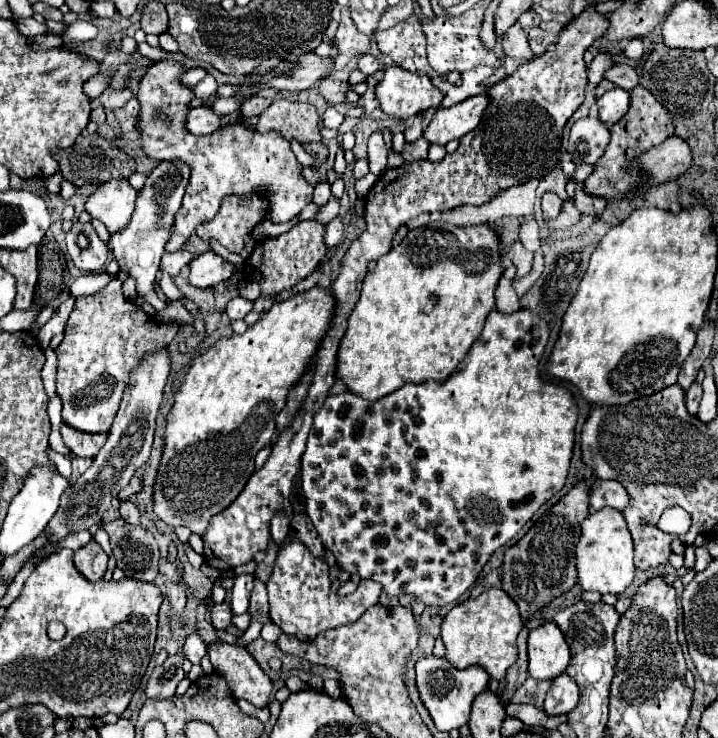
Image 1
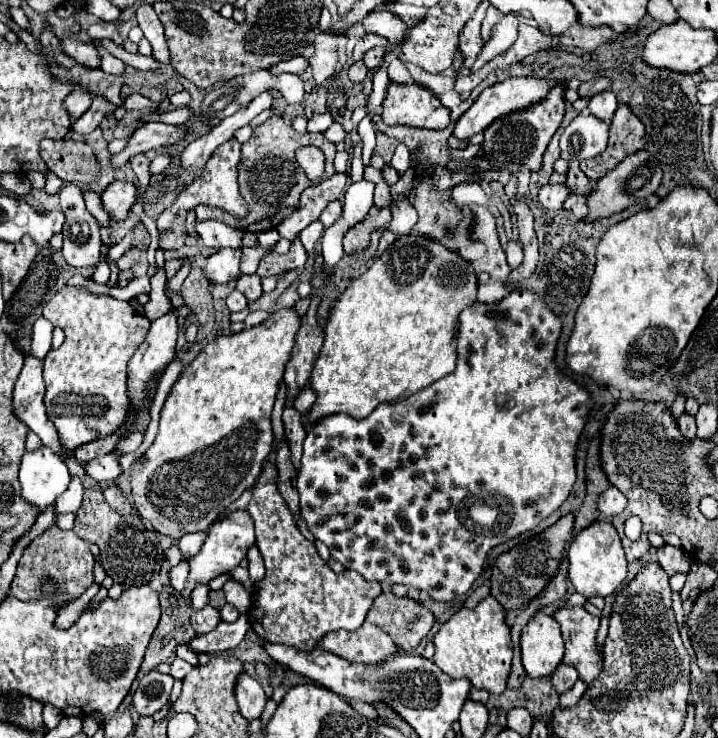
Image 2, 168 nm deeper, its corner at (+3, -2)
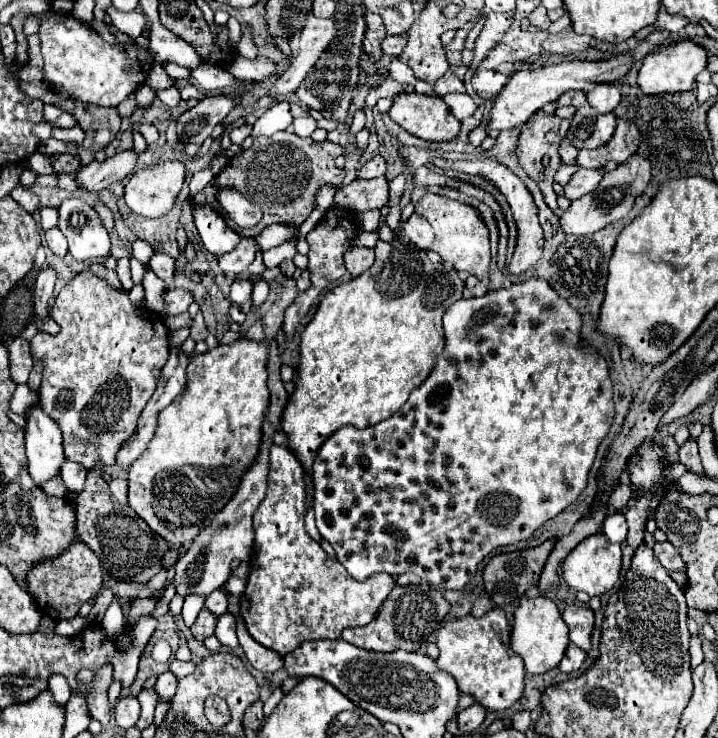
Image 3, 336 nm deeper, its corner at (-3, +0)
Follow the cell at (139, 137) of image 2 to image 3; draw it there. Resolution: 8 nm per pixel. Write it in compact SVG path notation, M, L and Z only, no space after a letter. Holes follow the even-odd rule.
M134 148L122 150L104 162L90 162L88 166L82 166L82 170L76 174L76 182L80 188L100 192L112 182L120 182L126 176L130 176L136 168L136 162L138 152Z

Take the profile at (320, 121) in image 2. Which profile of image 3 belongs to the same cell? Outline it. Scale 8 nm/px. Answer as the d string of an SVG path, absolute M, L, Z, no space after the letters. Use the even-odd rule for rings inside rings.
M308 116L296 118L294 124L292 124L292 128L294 128L294 132L298 136L310 136L316 130L316 120L314 118L308 118Z

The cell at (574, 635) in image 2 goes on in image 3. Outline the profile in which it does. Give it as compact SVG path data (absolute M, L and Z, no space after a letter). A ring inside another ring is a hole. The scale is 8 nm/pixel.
M568 604L562 612L562 618L570 628L570 642L582 648L584 652L590 652L590 646L592 646L590 638L594 630L594 612L578 604Z

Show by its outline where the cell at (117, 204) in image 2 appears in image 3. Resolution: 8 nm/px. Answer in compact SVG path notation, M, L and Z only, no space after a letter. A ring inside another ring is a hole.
M178 160L136 170L124 186L124 200L136 214L146 218L160 218L172 210L184 178L186 170Z

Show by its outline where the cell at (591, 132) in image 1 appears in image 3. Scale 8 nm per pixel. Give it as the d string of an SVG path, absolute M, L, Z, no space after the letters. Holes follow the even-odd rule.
M582 106L576 110L570 128L568 128L568 140L578 150L588 148L600 148L604 142L612 138L616 130L616 116L614 114L598 114L592 106Z

